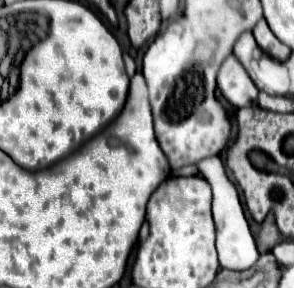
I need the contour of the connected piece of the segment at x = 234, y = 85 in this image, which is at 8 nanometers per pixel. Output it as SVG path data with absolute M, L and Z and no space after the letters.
M234 54L226 56L218 70L218 88L222 90L224 98L236 108L254 106L258 102L258 88Z

